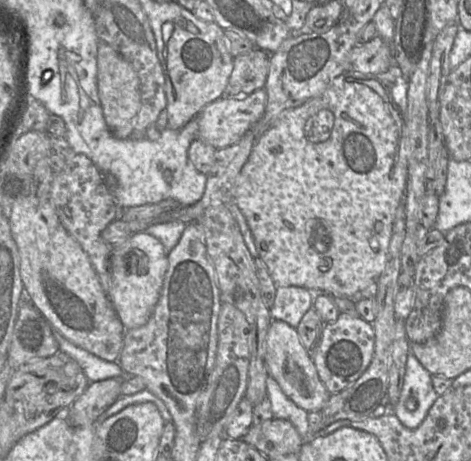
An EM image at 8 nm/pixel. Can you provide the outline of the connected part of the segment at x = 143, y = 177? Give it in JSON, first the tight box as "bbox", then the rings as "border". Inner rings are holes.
{"bbox":[64,102,206,209],"border":[[[91,102],[90,107],[84,110],[84,114],[96,114],[94,129],[79,130],[82,114],[77,114],[78,122],[71,119],[72,122],[67,125],[64,121],[66,125],[65,140],[74,153],[86,155],[104,175],[104,182],[120,209],[156,204],[166,199],[173,199],[181,206],[190,206],[201,199],[205,190],[206,175],[198,172],[188,158],[188,148],[191,142],[197,138],[198,123],[196,118],[190,120],[181,129],[165,128],[158,140],[150,141],[147,138],[134,140],[114,137],[105,122],[101,103],[93,104]]]}

